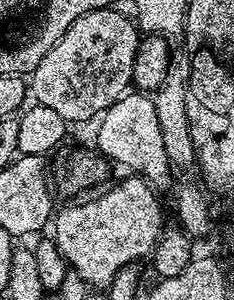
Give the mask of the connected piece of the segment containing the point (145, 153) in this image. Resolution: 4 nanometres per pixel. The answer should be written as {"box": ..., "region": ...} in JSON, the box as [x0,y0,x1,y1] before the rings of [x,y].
{"box":[97,92,172,194],"region":[[[127,92],[106,109],[97,130],[98,151],[112,163],[131,168],[132,173],[144,178],[153,190],[164,194],[171,186],[172,163],[163,145],[162,129],[155,113],[156,101],[146,93]]]}

